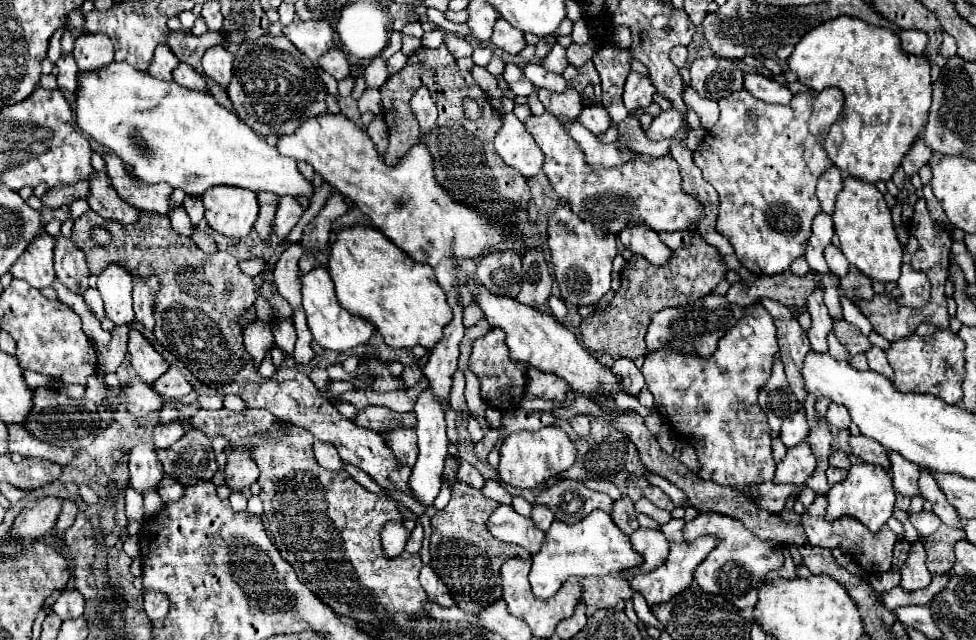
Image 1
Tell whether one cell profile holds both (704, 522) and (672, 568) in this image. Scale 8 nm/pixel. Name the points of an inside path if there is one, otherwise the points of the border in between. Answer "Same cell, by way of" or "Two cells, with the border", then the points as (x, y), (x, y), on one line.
Two cells, with the border (685, 542), (693, 542), (707, 535), (712, 535), (718, 541), (717, 546), (705, 557), (704, 562), (695, 569), (693, 573), (694, 582)

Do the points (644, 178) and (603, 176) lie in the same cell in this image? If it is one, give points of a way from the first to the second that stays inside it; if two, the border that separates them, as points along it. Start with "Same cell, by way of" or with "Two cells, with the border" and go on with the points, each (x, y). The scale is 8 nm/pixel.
Same cell, by way of (631, 182)

